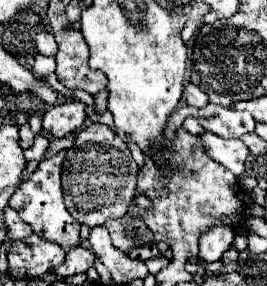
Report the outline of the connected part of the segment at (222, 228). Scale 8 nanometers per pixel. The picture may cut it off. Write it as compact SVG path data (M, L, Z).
M214 224L210 232L202 234L200 240L200 260L202 262L216 262L220 256L230 248L234 240L234 230L226 228L226 224Z

